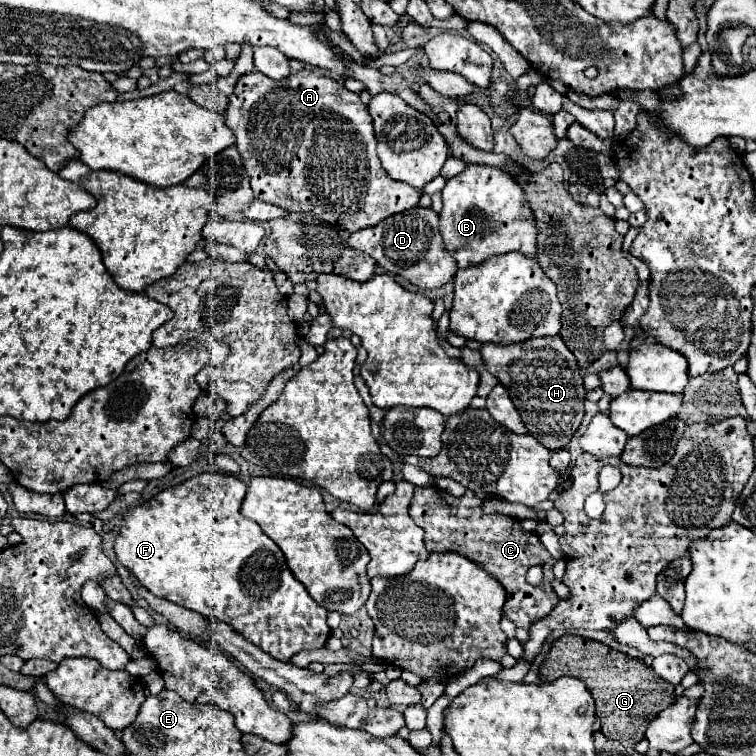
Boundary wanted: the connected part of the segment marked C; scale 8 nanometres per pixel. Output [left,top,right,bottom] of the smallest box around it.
[409,487,559,629]

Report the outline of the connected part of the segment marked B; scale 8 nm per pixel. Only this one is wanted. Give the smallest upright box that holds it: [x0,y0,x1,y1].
[439,165,537,269]

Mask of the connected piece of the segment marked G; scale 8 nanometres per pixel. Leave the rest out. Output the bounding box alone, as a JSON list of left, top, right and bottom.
[539,635,675,747]

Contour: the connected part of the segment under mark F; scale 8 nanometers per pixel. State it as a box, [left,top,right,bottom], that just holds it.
[113,473,331,663]

